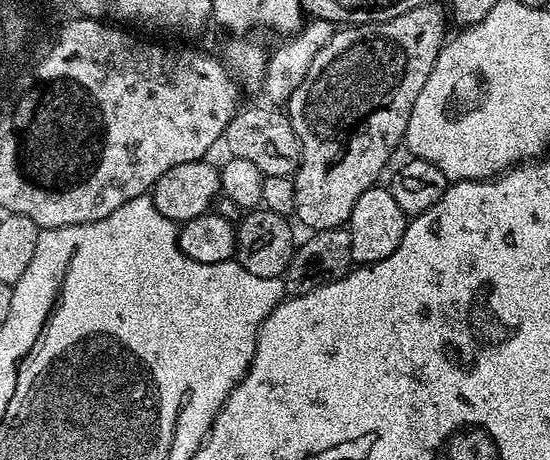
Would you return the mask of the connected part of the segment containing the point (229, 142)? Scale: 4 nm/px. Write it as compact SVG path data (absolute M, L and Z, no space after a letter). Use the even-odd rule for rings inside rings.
M276 106L267 107L237 111L224 131L223 147L228 147L227 151L233 156L254 162L254 166L258 166L265 176L292 176L300 164L298 134L294 134L287 111Z

